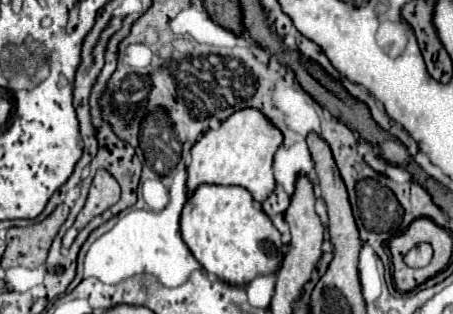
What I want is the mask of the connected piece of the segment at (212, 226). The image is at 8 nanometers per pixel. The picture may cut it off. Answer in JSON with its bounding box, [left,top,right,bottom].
[181,184,283,286]

